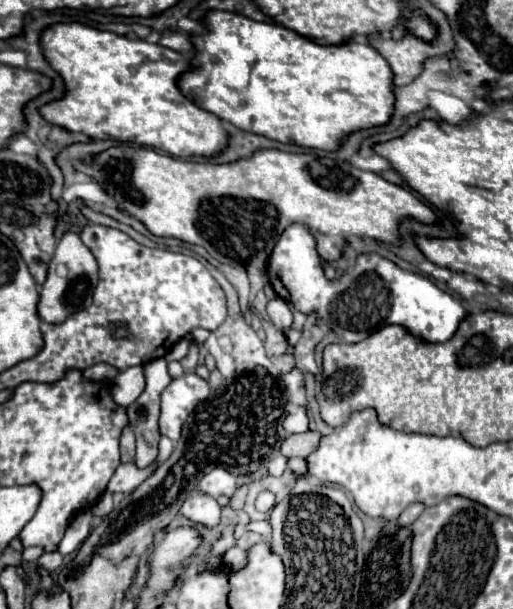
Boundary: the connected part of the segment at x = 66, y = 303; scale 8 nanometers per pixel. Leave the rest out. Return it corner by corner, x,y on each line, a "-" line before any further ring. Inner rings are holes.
65,233
49,263
47,281
43,285
41,299
39,299
39,317
45,323
63,323
63,319
67,319
71,313
77,313
91,305
91,293
95,285
97,285
95,257
83,245
77,233

